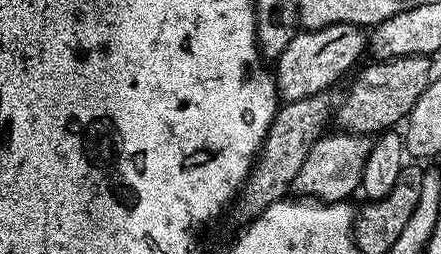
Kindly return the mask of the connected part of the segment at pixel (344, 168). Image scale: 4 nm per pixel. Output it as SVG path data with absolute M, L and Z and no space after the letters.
M347 131L331 134L325 133L313 145L313 149L309 149L309 157L305 157L295 178L293 191L296 196L321 203L341 203L350 200L350 195L360 190L365 161L369 161L372 136L350 135Z

